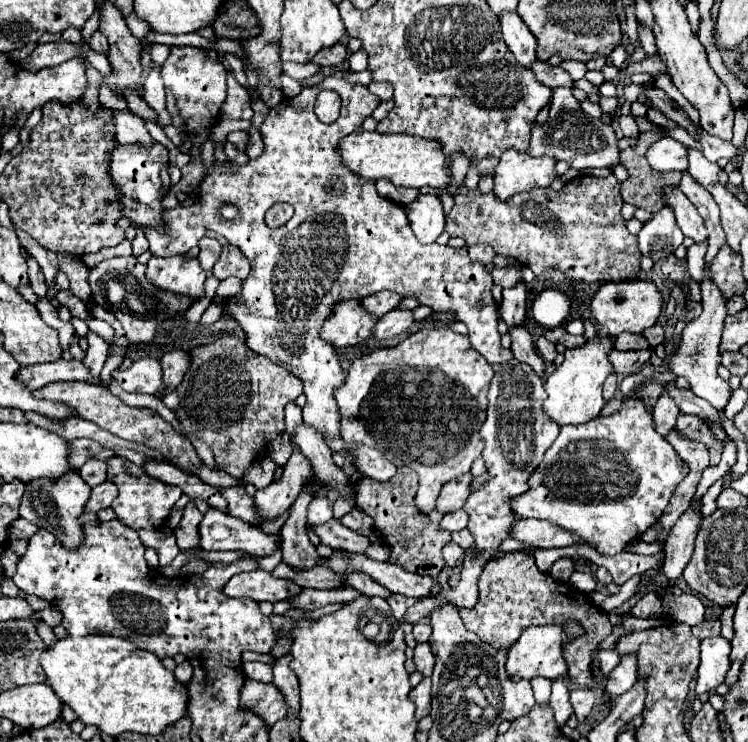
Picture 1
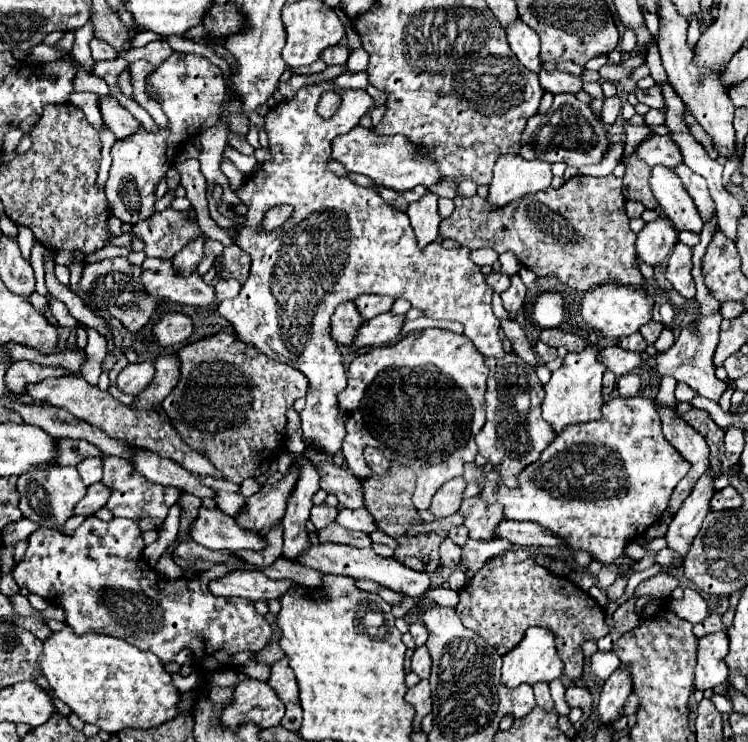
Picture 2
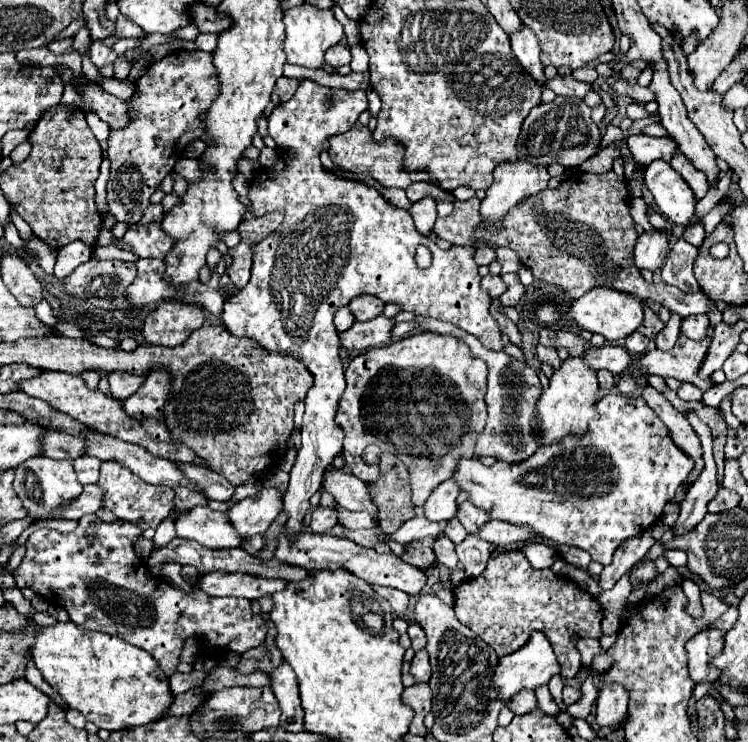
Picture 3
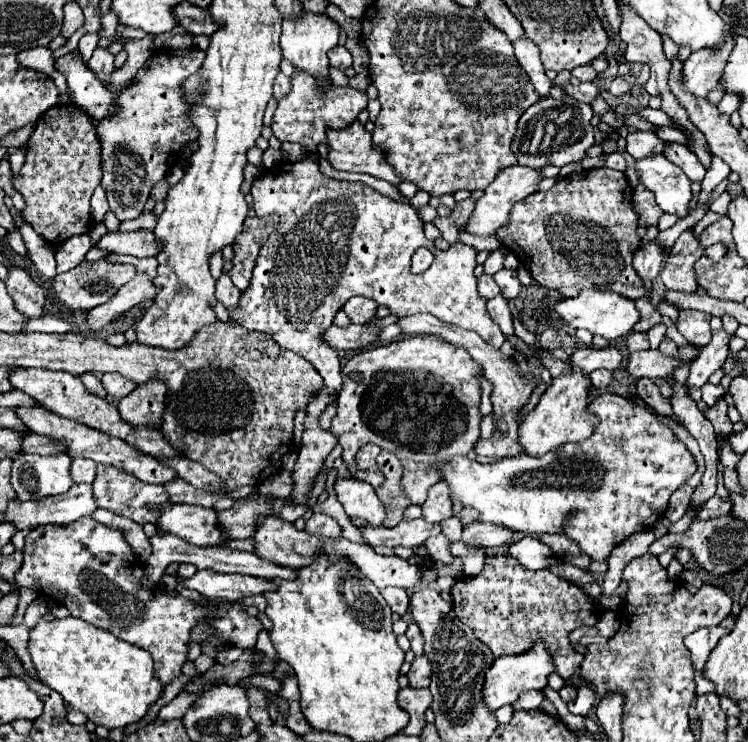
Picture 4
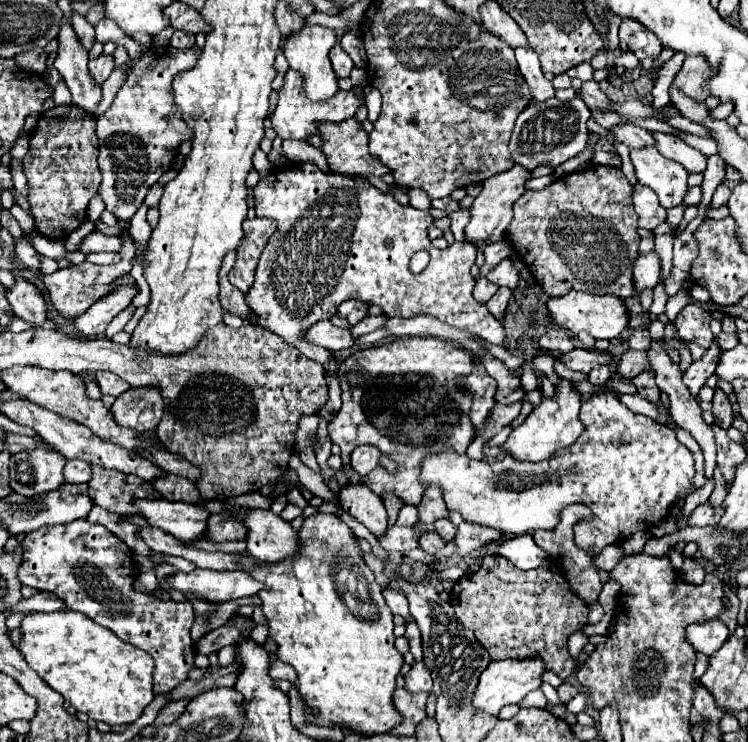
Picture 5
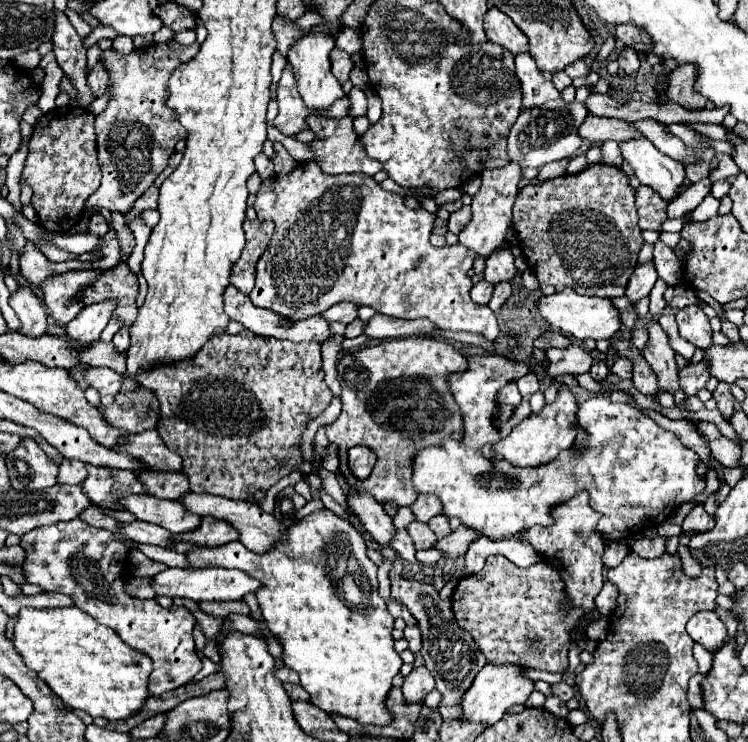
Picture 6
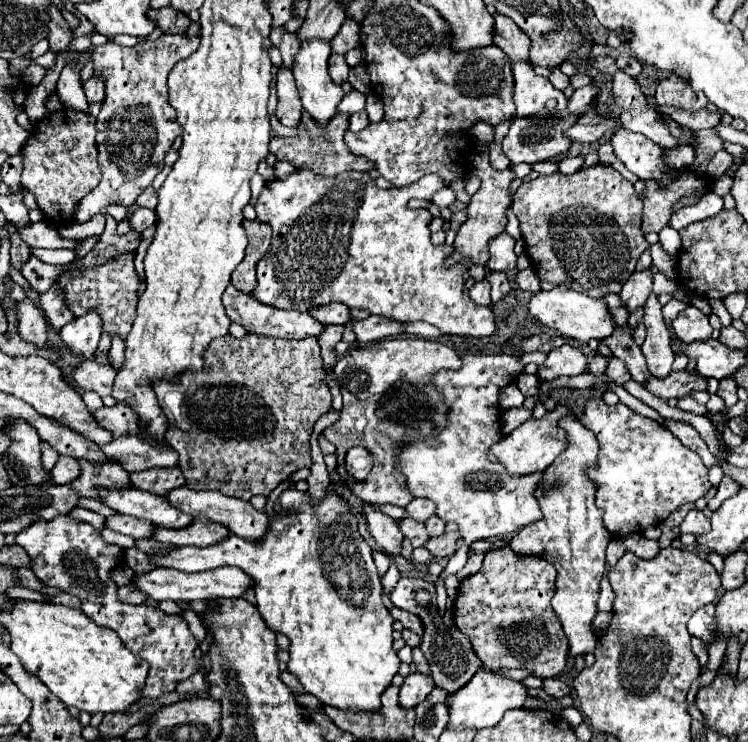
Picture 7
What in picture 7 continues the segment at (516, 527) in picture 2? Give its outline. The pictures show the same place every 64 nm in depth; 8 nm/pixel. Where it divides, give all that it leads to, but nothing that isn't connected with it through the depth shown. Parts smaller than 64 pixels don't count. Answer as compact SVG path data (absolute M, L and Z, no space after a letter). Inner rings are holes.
M458 532L454 534L442 534L440 538L430 538L428 544L424 546L436 560L442 560L442 558L448 558L456 552L456 540L460 538Z

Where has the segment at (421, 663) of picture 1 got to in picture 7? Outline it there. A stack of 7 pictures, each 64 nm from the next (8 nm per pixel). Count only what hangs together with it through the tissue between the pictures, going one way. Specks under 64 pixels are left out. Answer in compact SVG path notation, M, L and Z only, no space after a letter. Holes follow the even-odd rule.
M420 672L408 674L404 678L404 684L400 686L400 698L398 698L400 706L402 708L414 708L416 704L420 704L430 694L432 688L434 688L434 682L430 676L420 674Z

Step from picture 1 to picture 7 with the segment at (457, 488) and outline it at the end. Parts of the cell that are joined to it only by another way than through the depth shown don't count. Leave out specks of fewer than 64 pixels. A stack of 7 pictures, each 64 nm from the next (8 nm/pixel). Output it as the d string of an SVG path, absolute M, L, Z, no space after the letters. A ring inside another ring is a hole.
M414 498L404 510L406 510L408 516L414 518L416 522L426 522L426 520L434 514L436 504L434 504L432 500L428 500L428 498Z

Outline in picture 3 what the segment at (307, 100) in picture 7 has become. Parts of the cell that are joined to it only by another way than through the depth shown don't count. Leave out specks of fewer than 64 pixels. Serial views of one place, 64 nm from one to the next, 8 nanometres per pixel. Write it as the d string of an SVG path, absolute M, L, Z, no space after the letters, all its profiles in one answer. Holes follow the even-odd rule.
M302 4L300 8L292 8L284 12L284 24L286 24L286 40L284 40L286 60L290 64L298 64L306 68L322 68L324 52L334 44L338 44L344 36L342 24L334 18L330 10L318 10L308 4Z

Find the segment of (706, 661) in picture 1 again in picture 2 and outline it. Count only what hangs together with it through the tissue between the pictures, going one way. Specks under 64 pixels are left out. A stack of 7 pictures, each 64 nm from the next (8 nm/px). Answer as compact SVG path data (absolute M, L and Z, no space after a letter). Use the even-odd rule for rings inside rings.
M724 630L698 638L698 654L694 668L694 686L698 690L716 688L718 684L726 682L728 668L722 662L724 654L728 654L728 638Z

